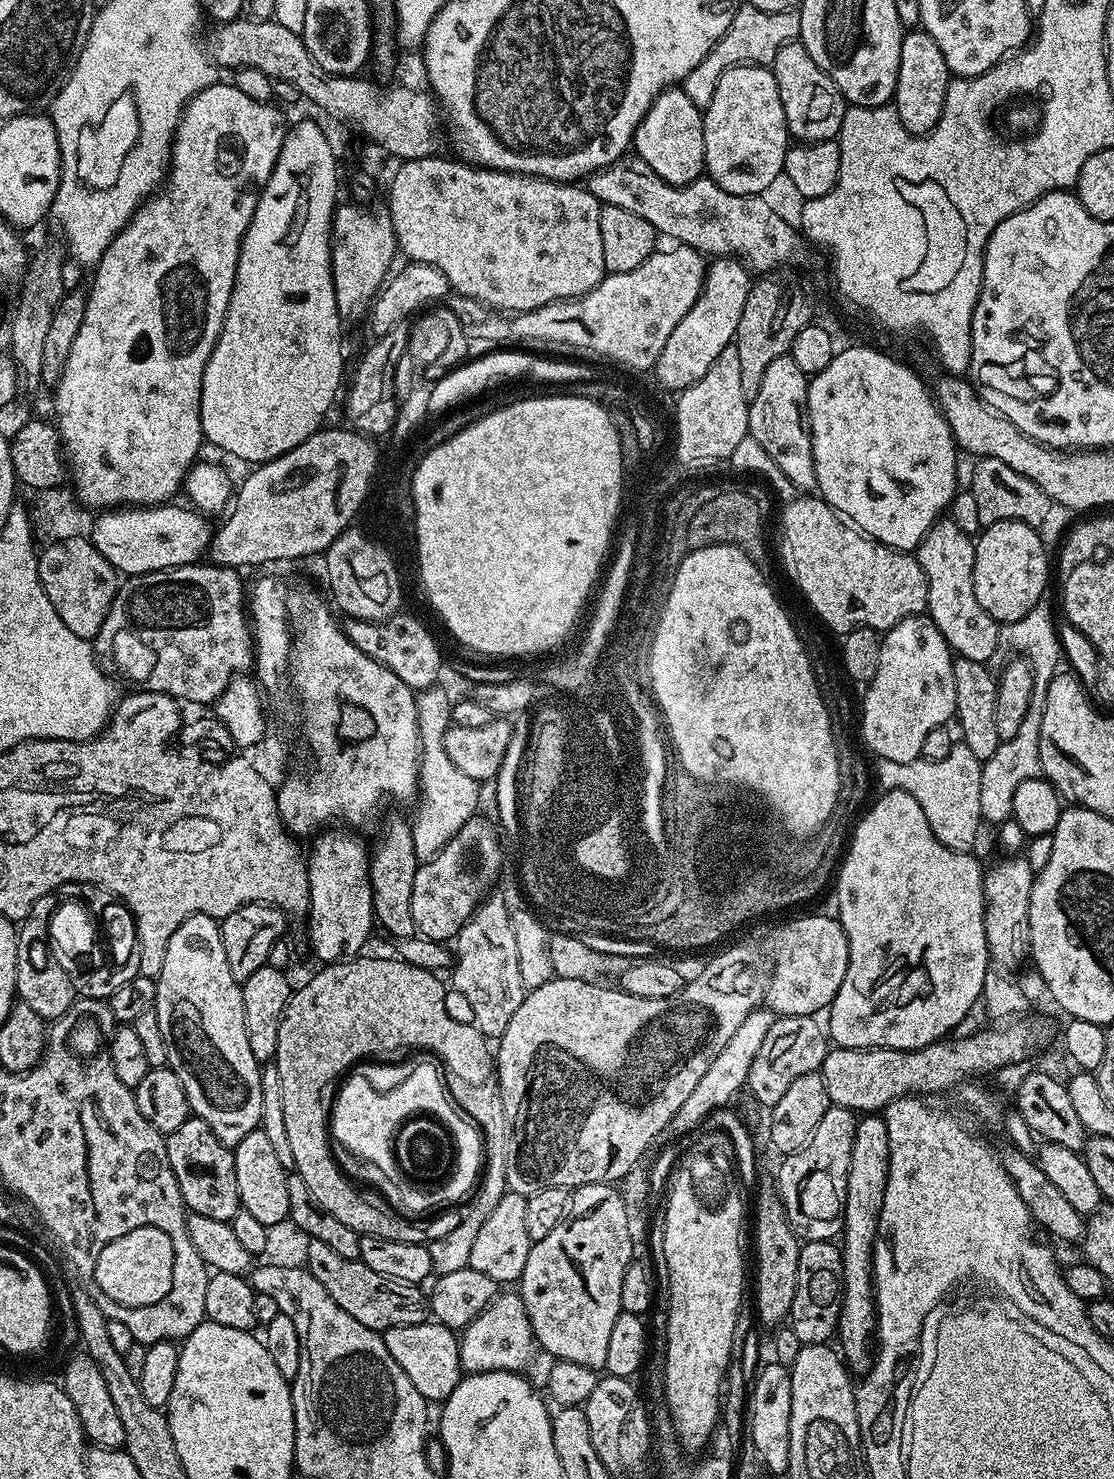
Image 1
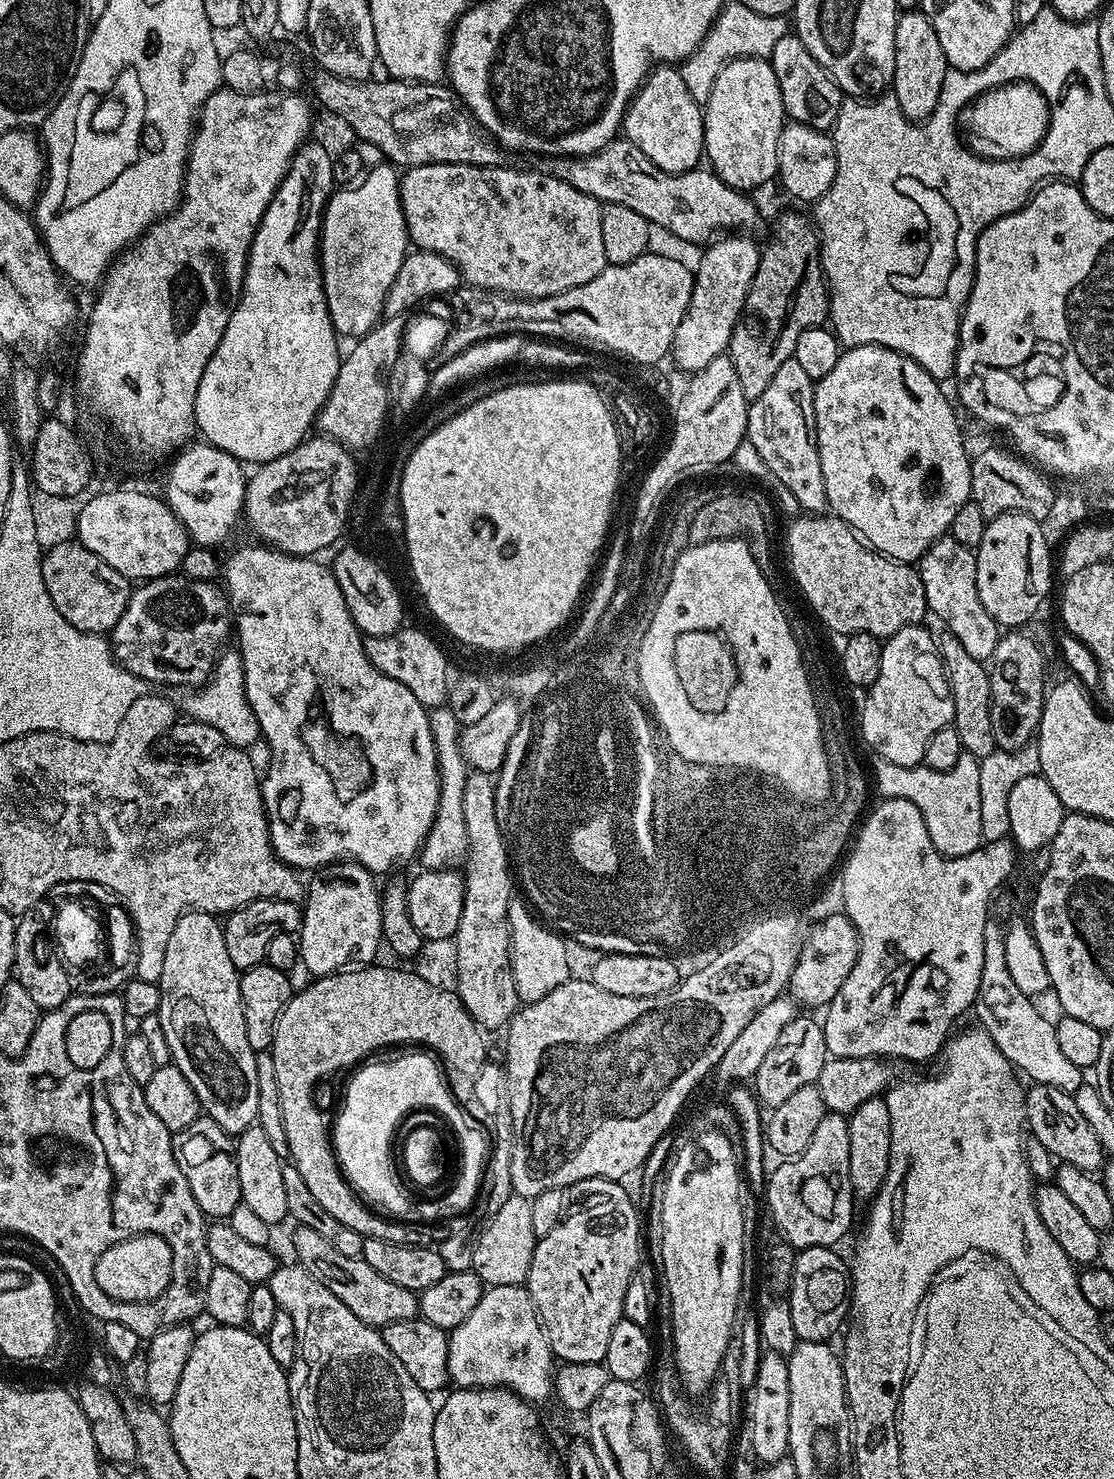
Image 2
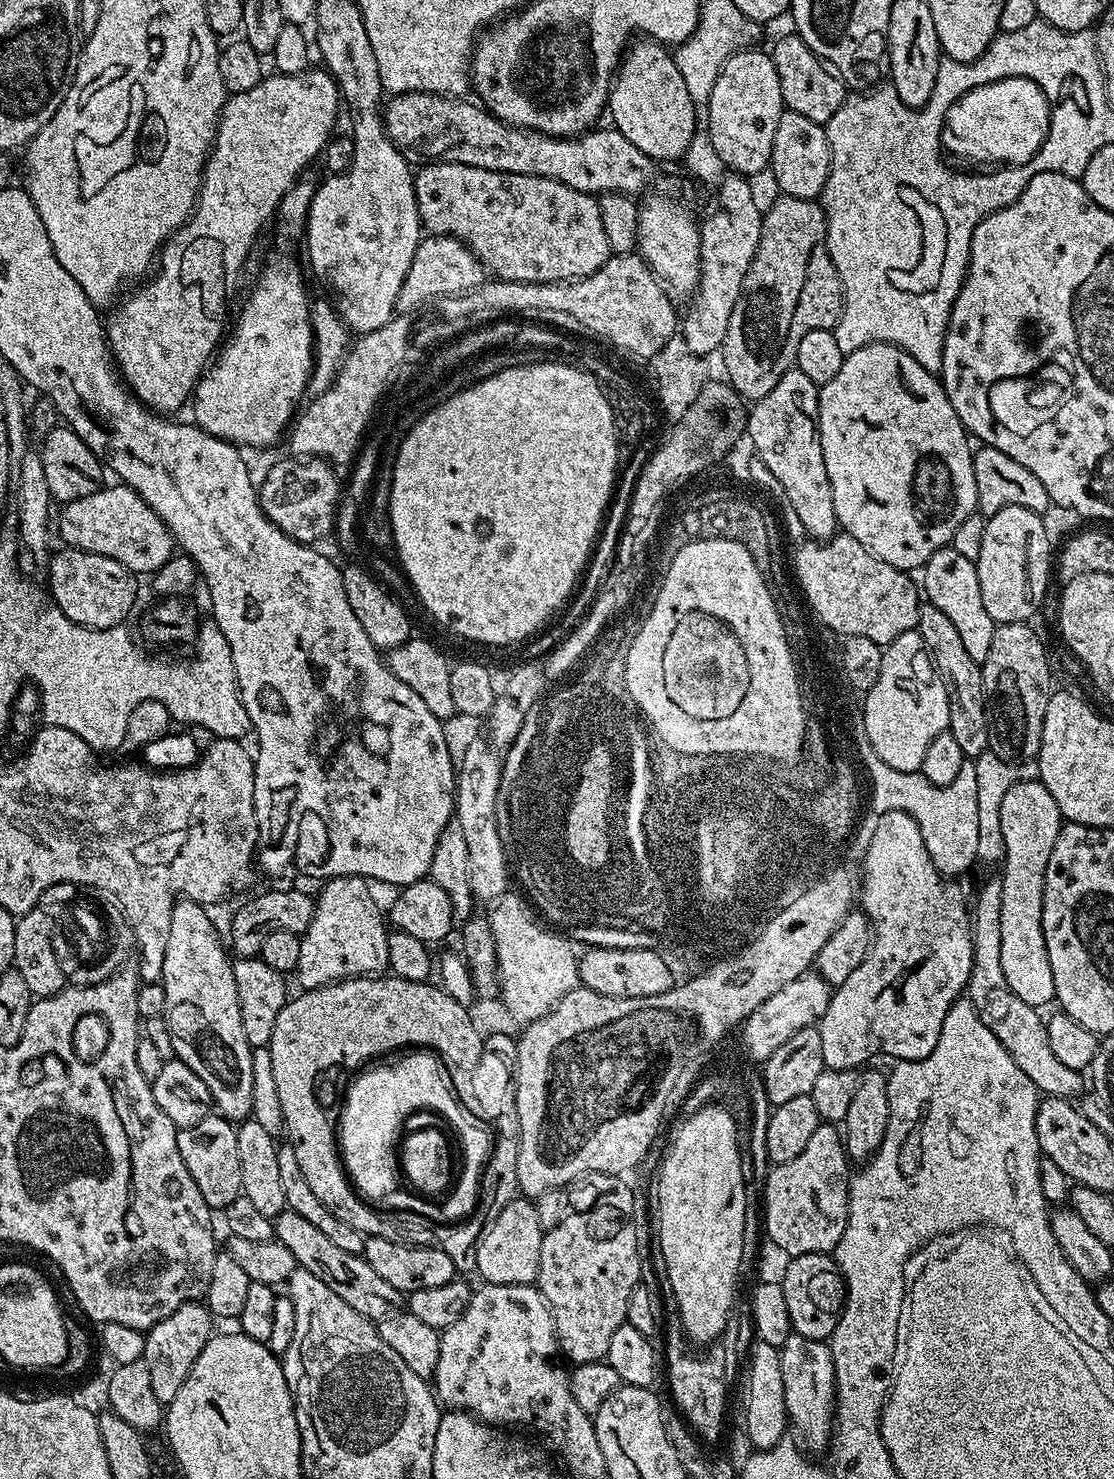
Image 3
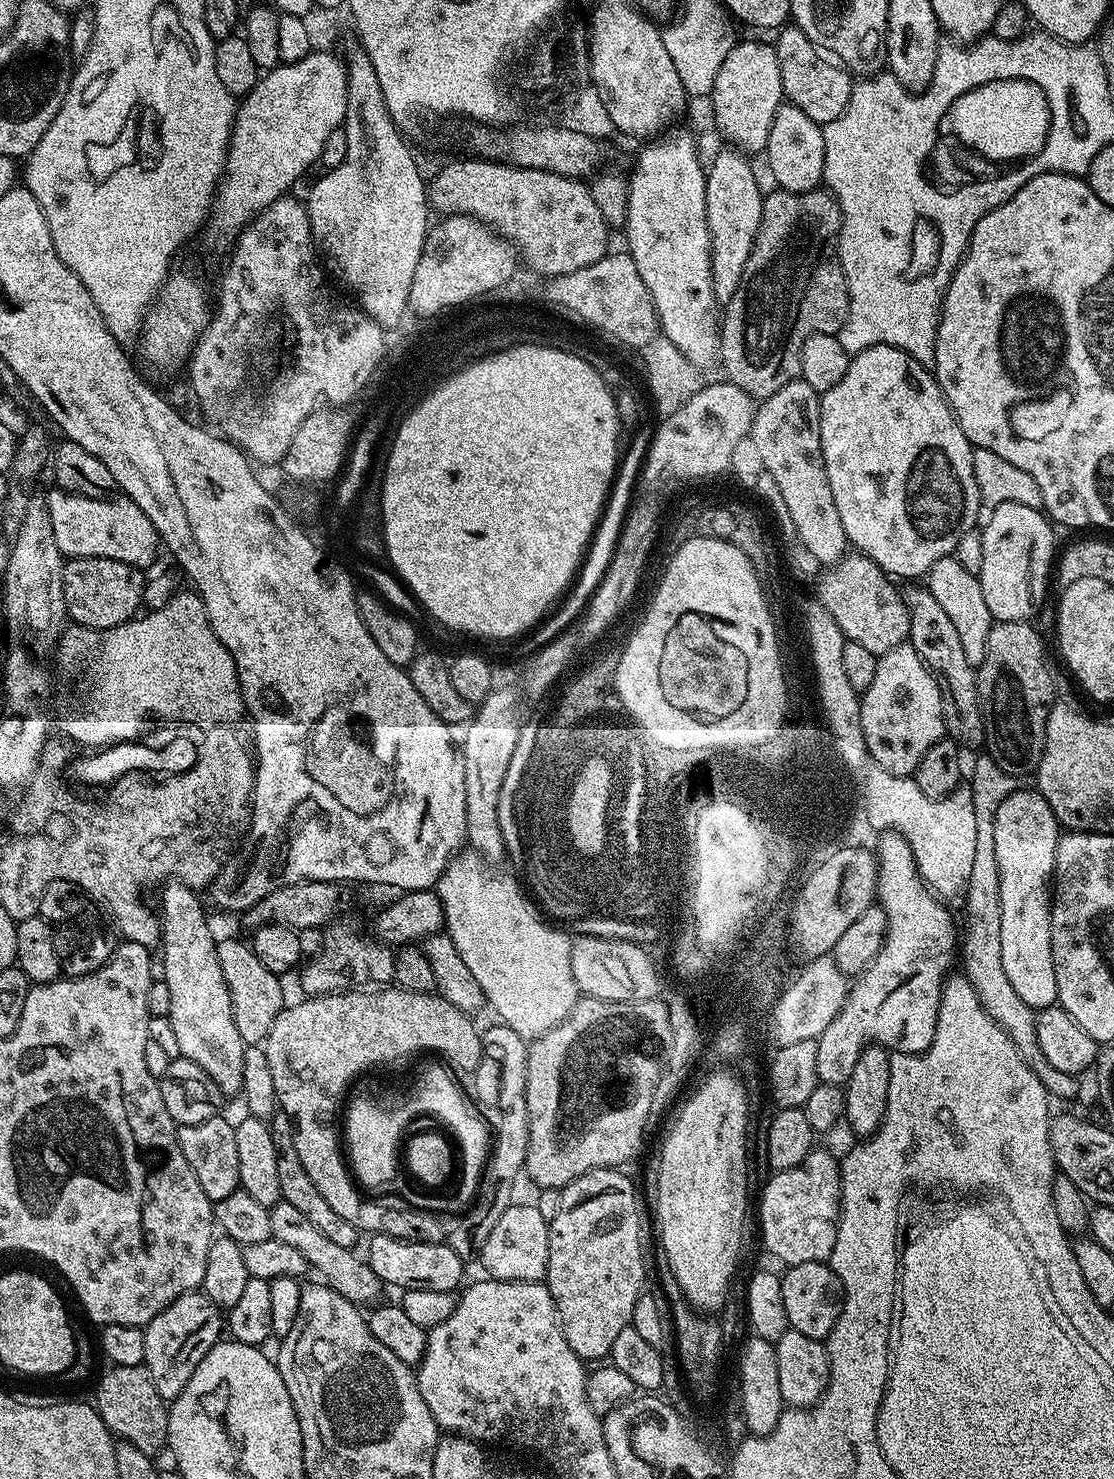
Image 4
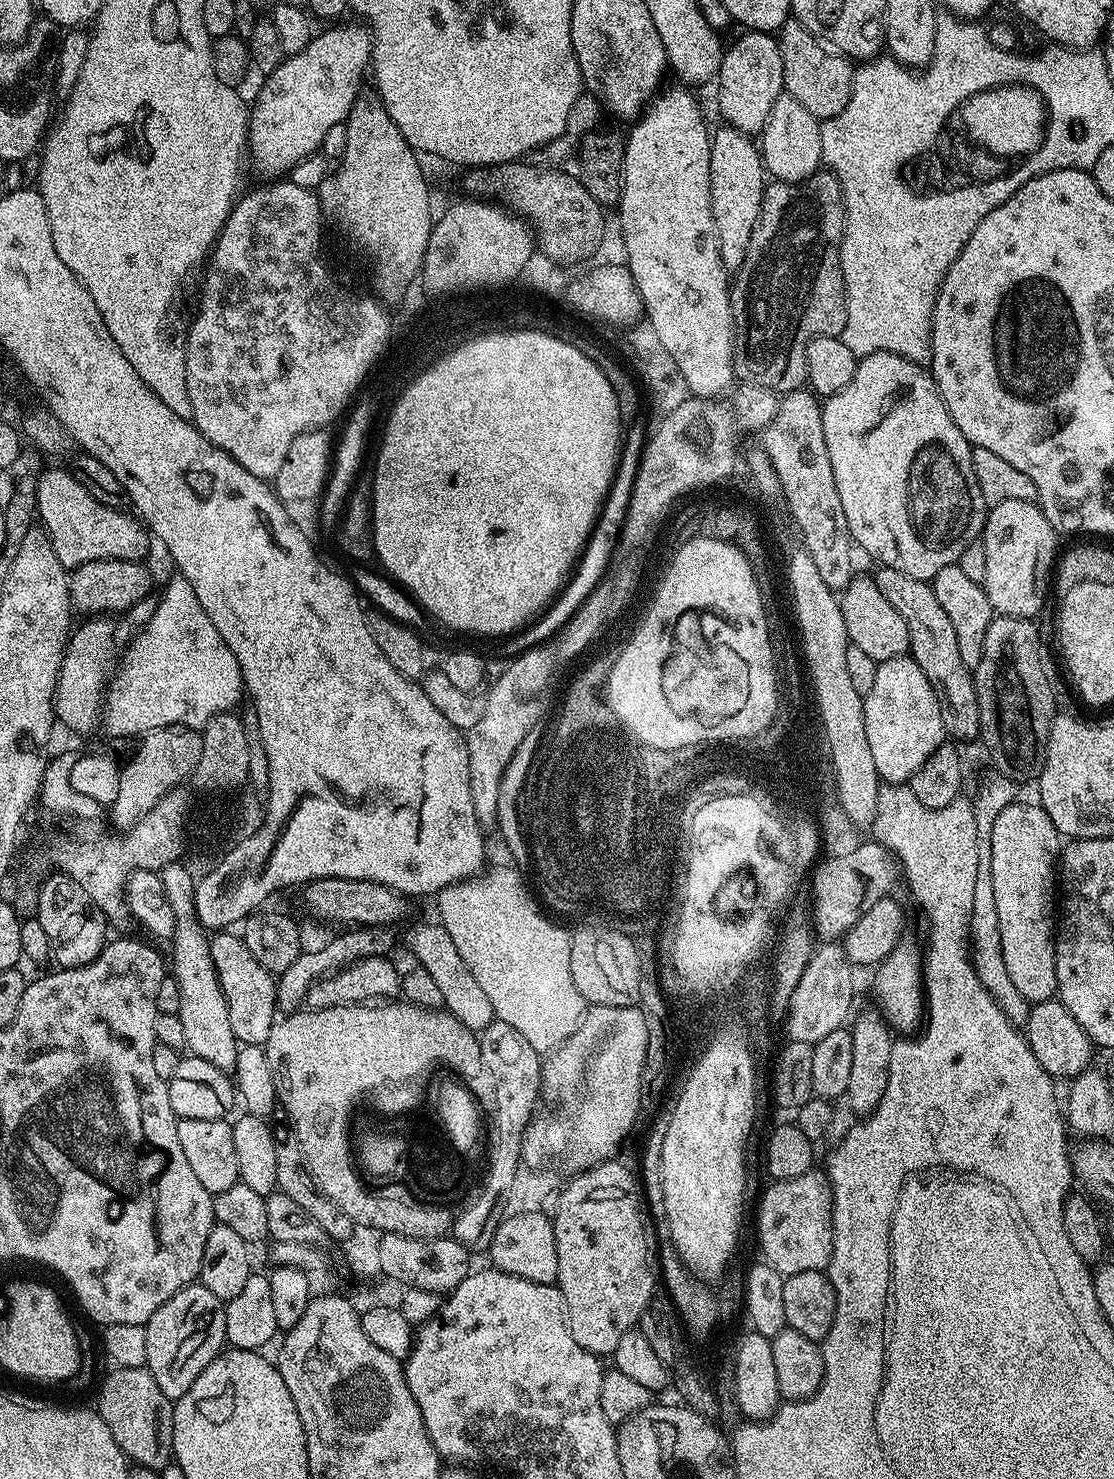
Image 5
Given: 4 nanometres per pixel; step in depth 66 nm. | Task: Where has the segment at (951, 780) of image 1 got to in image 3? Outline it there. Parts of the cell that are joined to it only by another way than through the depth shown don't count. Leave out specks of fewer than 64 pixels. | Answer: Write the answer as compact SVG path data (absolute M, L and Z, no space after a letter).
M871 750L863 753L864 764L868 767L868 780L872 783L872 808L873 813L891 812L893 808L902 810L918 822L918 830L922 832L924 845L934 862L934 866L940 871L940 875L945 878L956 878L959 872L967 870L971 864L977 863L978 854L978 778L976 777L975 763L966 762L962 766L962 774L950 782L950 786L934 786L920 771L903 772L894 770L894 766L886 766L878 754Z

